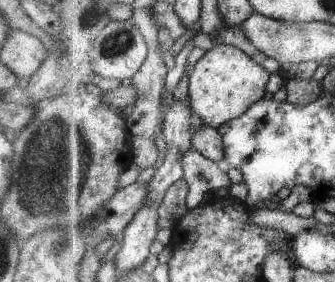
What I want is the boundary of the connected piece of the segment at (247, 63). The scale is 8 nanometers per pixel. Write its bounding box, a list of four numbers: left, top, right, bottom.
[190,42,271,129]

